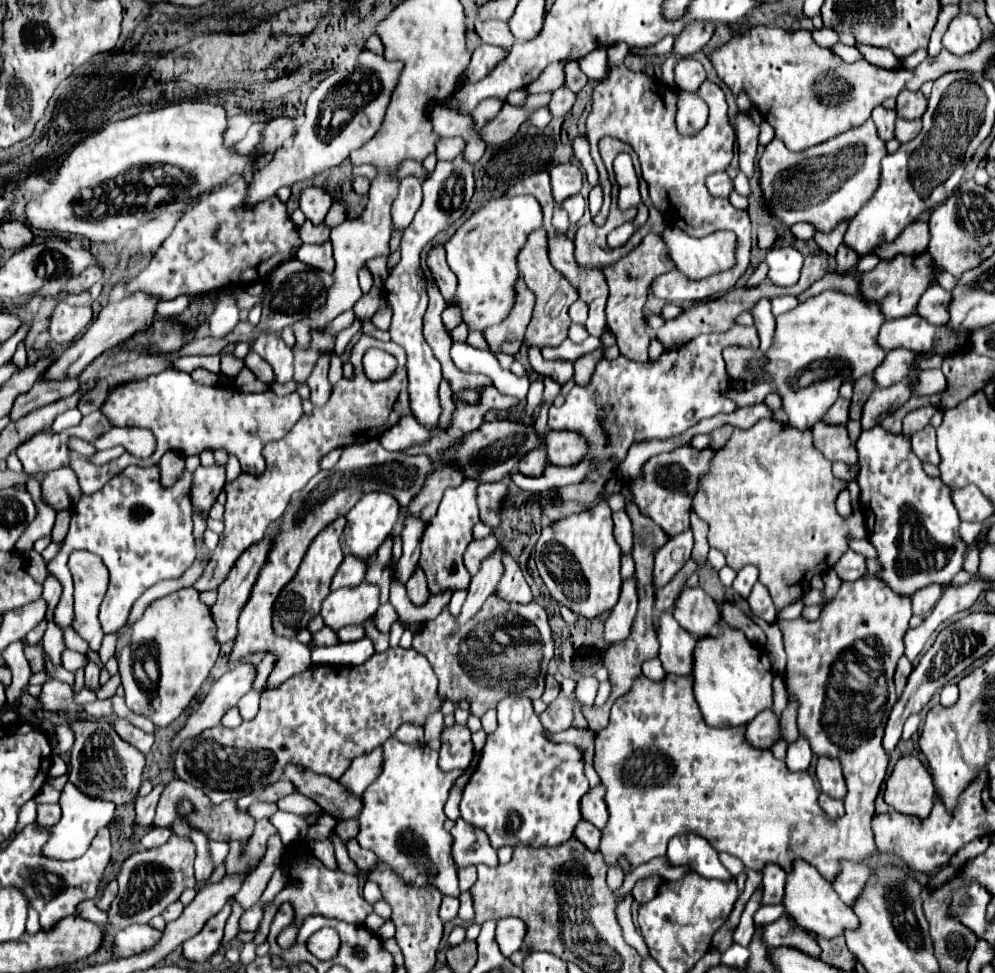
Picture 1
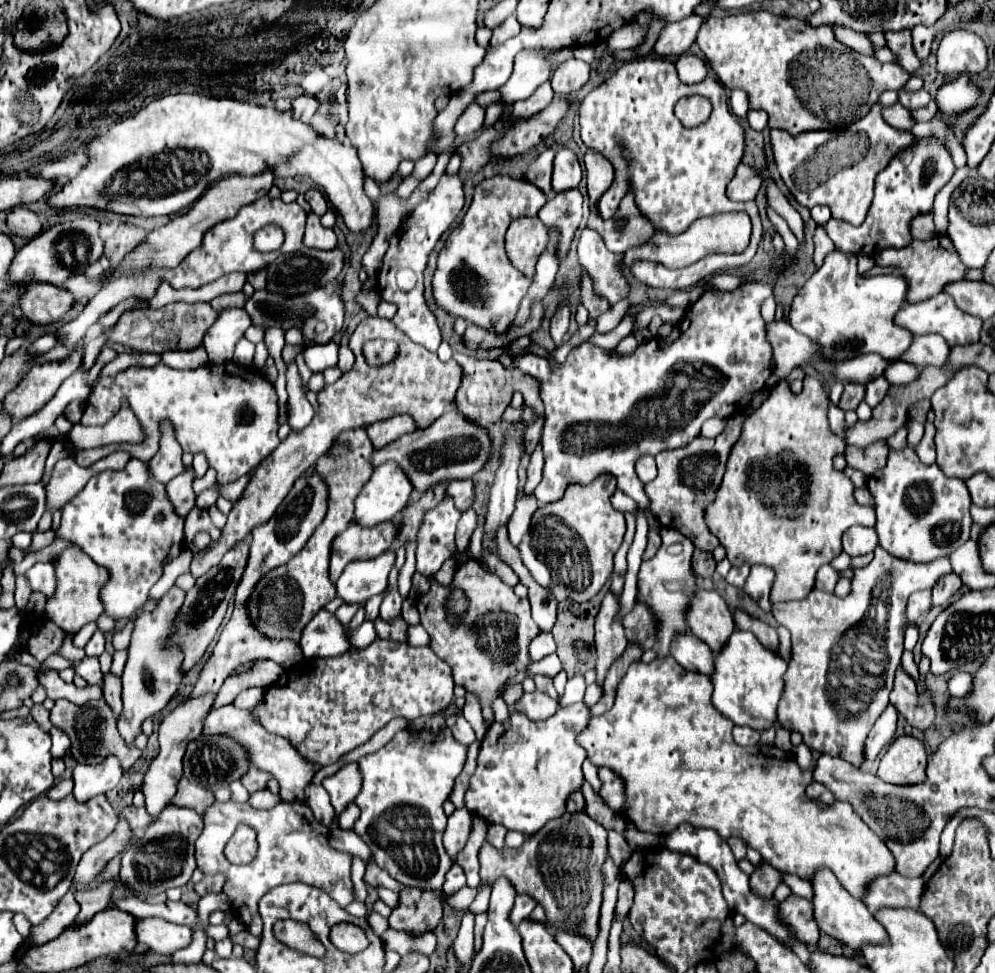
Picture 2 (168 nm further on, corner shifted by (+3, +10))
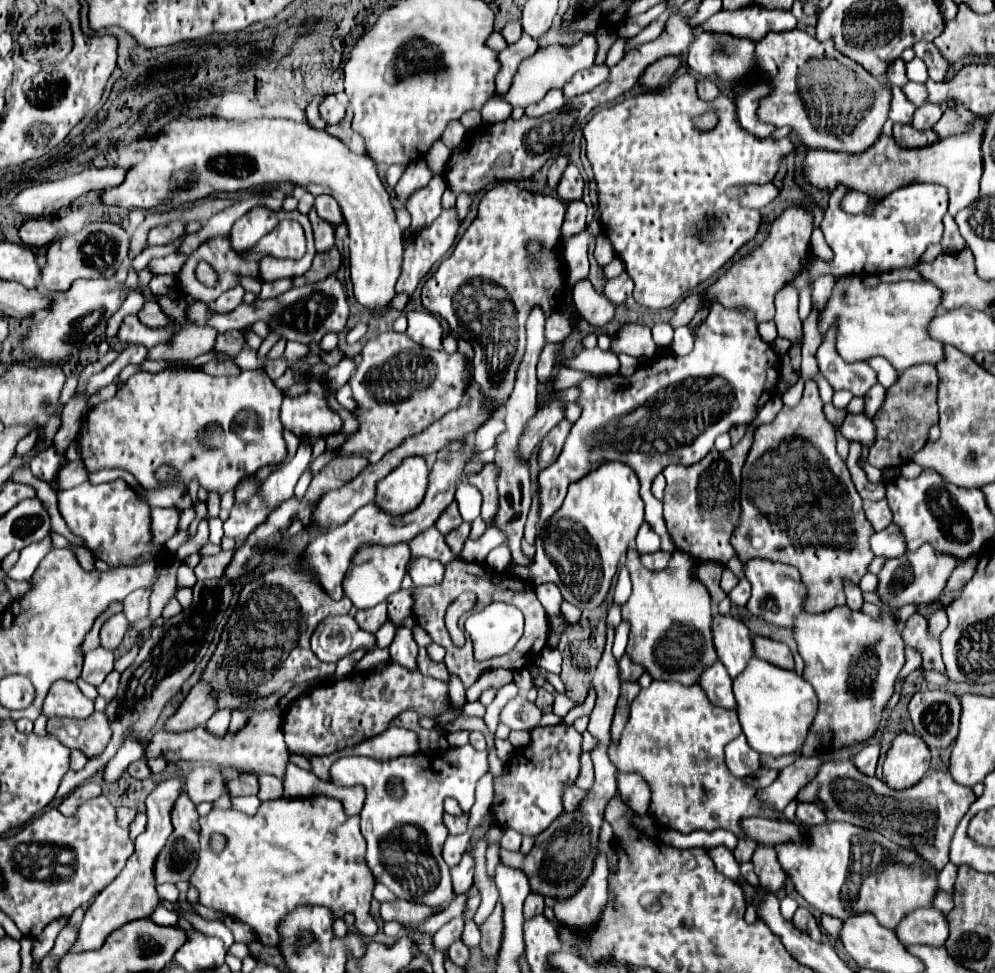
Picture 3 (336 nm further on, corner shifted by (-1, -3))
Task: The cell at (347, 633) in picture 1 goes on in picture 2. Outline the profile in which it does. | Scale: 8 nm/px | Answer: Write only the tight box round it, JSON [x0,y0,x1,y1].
[366,594,382,622]

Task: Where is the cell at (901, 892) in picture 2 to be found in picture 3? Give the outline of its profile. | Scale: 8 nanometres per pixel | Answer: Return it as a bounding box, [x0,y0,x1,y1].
[896,909,948,947]

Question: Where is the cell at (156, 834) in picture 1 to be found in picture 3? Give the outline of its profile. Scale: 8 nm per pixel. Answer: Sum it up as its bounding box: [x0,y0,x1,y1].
[116,807,136,827]

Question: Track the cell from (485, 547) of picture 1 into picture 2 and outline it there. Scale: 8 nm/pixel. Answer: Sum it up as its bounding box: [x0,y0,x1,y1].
[456,508,478,554]

